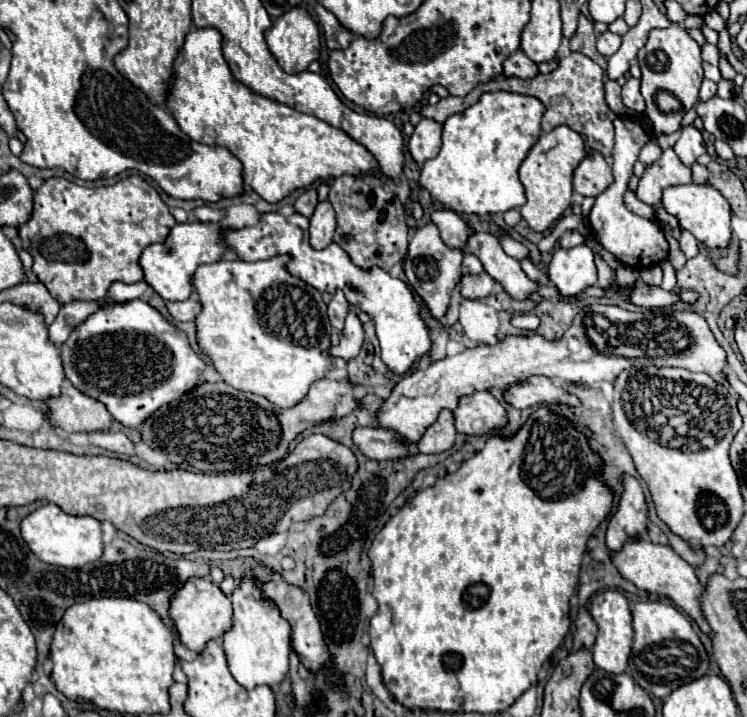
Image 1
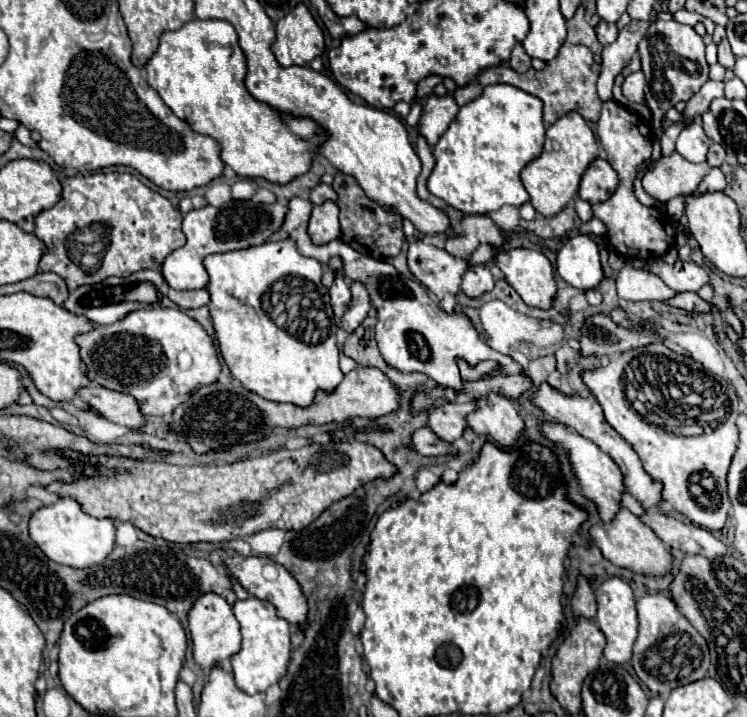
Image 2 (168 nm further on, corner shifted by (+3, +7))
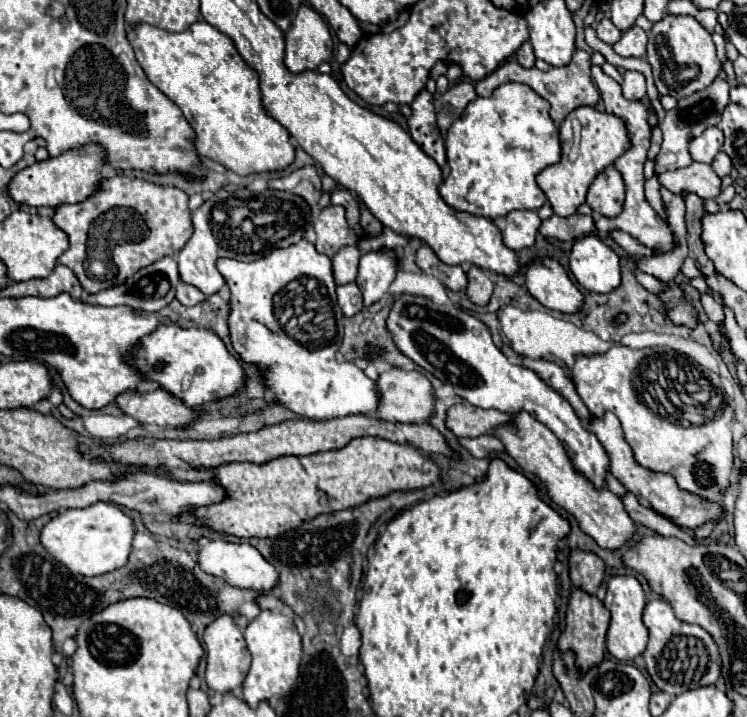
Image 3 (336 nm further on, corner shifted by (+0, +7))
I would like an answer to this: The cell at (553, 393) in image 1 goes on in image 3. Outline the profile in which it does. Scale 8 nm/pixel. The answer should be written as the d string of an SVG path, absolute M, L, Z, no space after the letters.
M605 412L603 416L591 416L591 422L587 426L589 432L593 432L599 442L603 444L605 452L609 454L609 460L611 460L611 474L631 492L637 496L637 500L643 504L643 506L649 506L653 508L657 514L665 516L665 518L671 518L677 526L681 528L699 528L701 524L705 524L707 520L711 518L723 518L723 510L713 504L713 502L707 502L707 500L701 500L699 496L693 496L685 490L679 490L677 482L673 476L669 474L659 474L659 472L653 472L653 470L647 470L643 468L641 464L637 464L635 456L633 456L633 450L629 448L625 436L623 436L623 430L621 430L621 424L617 420L617 416L613 412Z

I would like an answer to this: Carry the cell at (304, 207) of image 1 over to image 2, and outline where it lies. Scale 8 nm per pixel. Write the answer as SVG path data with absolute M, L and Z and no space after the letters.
M318 184L318 186L310 192L310 200L312 200L314 204L324 204L324 200L338 200L338 194L332 190L332 186Z

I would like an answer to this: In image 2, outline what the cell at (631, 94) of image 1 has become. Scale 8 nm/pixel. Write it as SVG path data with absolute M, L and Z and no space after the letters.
M634 72L628 74L624 84L622 84L622 94L630 100L630 102L642 102L644 100L644 76L642 72Z

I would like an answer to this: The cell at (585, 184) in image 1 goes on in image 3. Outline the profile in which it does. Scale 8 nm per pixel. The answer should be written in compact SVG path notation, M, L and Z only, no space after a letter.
M613 166L605 168L605 172L601 172L595 178L587 192L587 204L597 214L603 214L603 216L617 216L621 212L623 198L625 198L623 178Z

